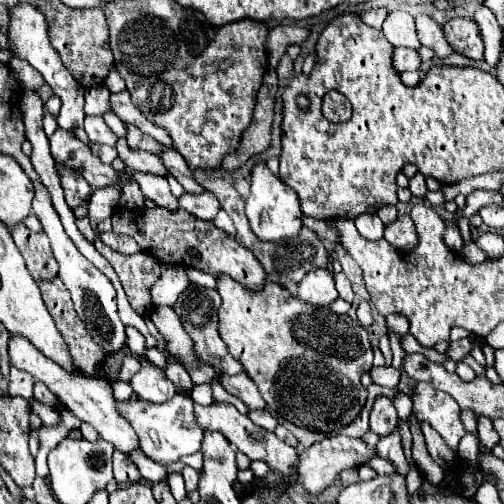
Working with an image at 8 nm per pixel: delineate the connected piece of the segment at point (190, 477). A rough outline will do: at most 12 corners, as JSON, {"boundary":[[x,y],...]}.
{"boundary":[[191,466],[181,472],[185,478],[187,494],[197,490],[199,472]]}

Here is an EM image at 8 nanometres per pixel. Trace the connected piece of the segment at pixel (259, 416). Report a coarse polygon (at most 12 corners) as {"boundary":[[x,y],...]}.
{"boundary":[[251,410],[251,418],[257,426],[275,432],[277,420],[265,410]]}

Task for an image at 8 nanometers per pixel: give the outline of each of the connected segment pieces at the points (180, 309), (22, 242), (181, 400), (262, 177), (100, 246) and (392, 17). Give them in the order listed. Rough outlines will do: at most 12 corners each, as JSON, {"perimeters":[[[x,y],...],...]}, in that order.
{"perimeters":[[[189,286],[173,310],[201,362],[243,372],[217,332],[217,290]],[[23,224],[11,232],[35,280],[55,278],[47,236]],[[117,402],[165,468],[199,450],[193,402]],[[265,164],[251,172],[247,218],[263,242],[303,228],[297,194]],[[93,244],[115,268],[133,310],[149,316],[149,290],[161,274],[147,252]],[[403,10],[385,18],[383,34],[393,46],[421,48],[415,20]]]}

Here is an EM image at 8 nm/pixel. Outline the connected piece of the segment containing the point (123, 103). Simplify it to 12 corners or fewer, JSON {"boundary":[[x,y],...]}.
{"boundary":[[127,90],[111,94],[109,110],[163,146],[167,132],[143,118]]}

